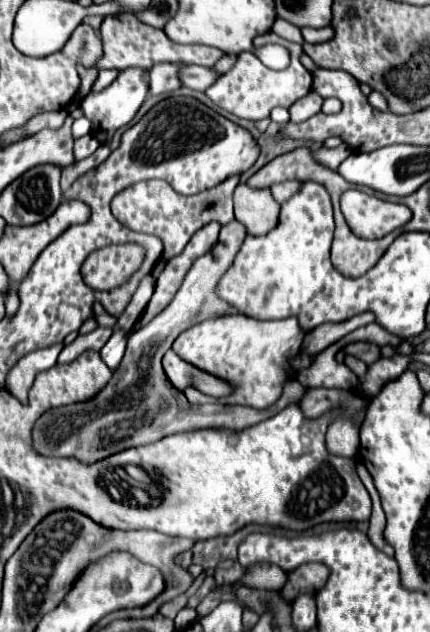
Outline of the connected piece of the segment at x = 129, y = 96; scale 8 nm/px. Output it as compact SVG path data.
M128 68L128 70L122 70L118 74L118 78L106 90L102 90L98 94L84 96L80 106L84 110L84 116L92 122L92 136L96 136L100 144L108 144L112 140L114 132L120 126L126 126L136 116L138 108L142 106L142 102L148 96L148 78L146 76L148 76L146 70Z

